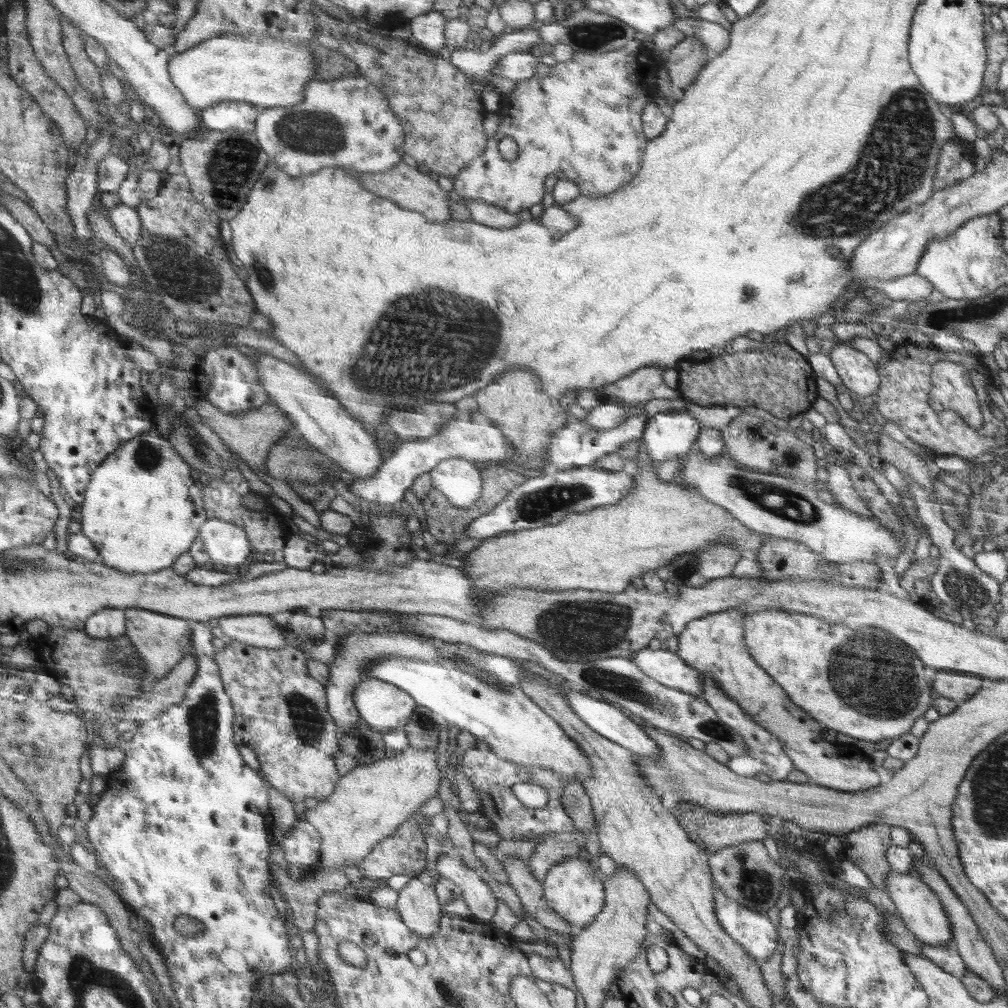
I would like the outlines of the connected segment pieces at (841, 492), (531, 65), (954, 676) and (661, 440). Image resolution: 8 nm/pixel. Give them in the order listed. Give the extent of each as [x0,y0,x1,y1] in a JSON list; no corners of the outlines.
[[826,462,874,518],[490,51,538,83],[932,671,983,704],[640,410,700,463]]

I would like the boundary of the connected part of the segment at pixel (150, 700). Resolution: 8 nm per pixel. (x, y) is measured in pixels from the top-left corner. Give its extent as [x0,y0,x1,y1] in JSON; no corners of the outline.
[124,653,199,722]

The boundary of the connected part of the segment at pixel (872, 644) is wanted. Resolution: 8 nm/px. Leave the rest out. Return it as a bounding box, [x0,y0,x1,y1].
[745,608,932,739]

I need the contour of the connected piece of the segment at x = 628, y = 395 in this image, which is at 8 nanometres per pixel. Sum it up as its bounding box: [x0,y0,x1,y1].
[599,364,680,407]

